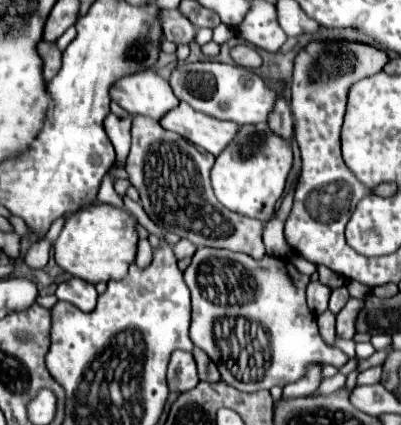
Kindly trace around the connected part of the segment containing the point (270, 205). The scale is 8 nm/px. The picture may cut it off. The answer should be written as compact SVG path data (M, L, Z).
M268 123L242 125L234 143L216 157L212 167L212 187L222 205L228 209L268 221L276 211L276 201L282 197L288 173L292 169L292 143L274 135Z

